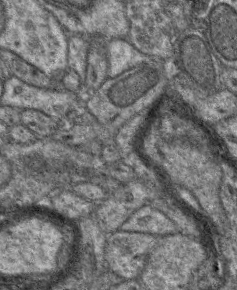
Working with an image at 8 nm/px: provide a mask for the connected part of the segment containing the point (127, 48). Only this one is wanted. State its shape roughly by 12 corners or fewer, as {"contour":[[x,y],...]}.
{"contour":[[125,39],[96,42],[107,52],[108,78],[151,60]]}

